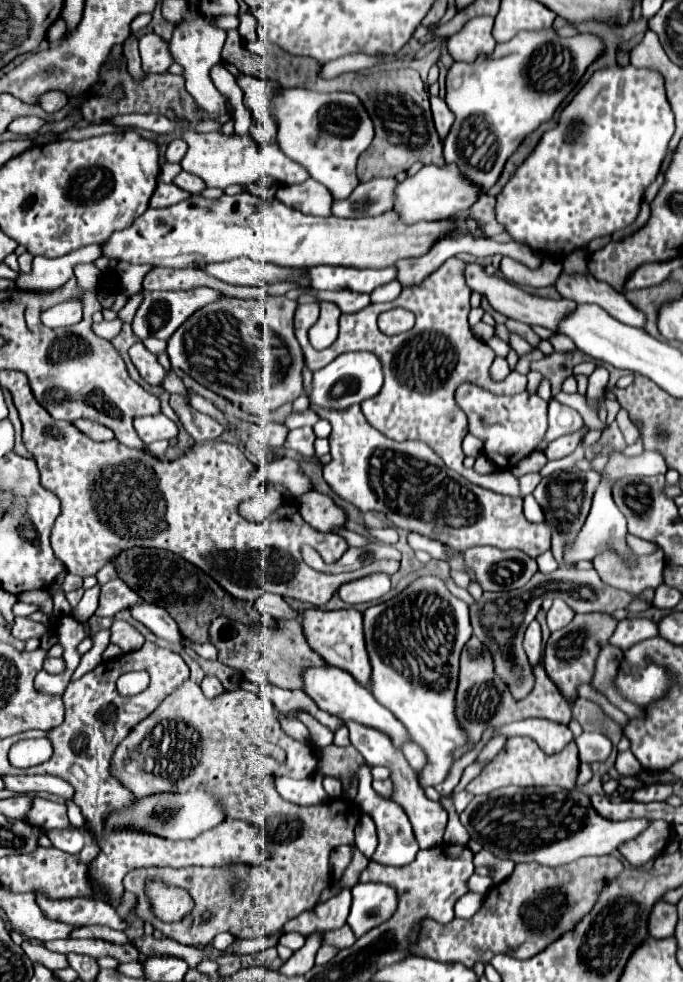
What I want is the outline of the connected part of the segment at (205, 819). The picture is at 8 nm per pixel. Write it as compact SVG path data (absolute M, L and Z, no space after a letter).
M195 788L187 794L157 794L151 798L139 798L135 806L131 806L131 810L111 814L111 818L107 818L107 826L111 828L137 826L143 830L153 830L153 834L159 834L171 840L185 840L215 828L223 820L225 820L223 812L219 810L219 804L215 802L215 798L209 796L203 788Z

